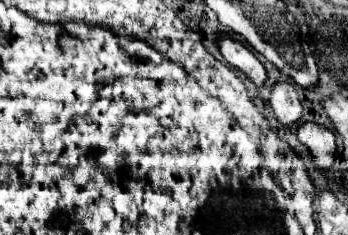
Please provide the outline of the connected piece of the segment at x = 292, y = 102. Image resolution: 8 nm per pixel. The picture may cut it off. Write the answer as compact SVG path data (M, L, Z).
M275 82L271 86L269 104L281 124L295 124L303 116L303 108L299 102L299 92L291 82Z

